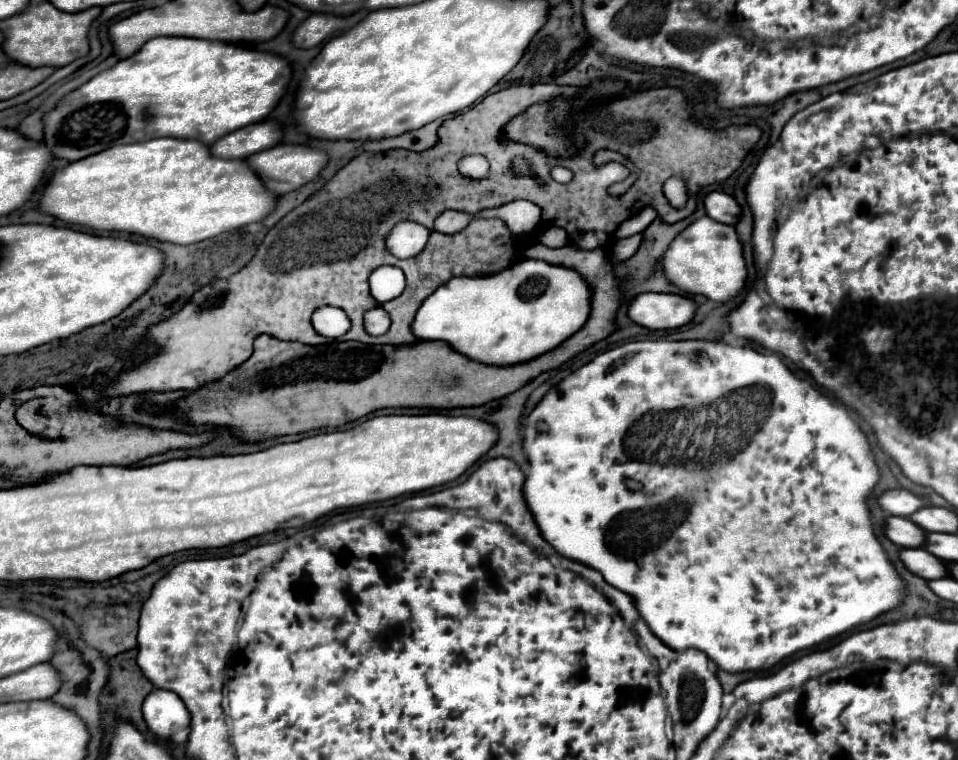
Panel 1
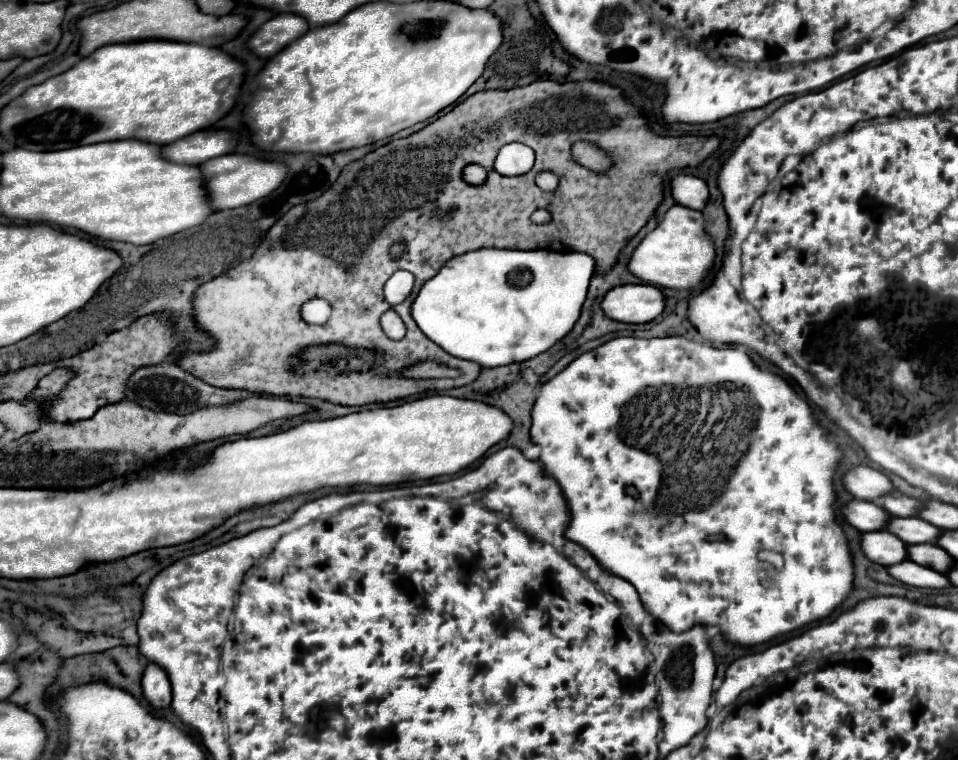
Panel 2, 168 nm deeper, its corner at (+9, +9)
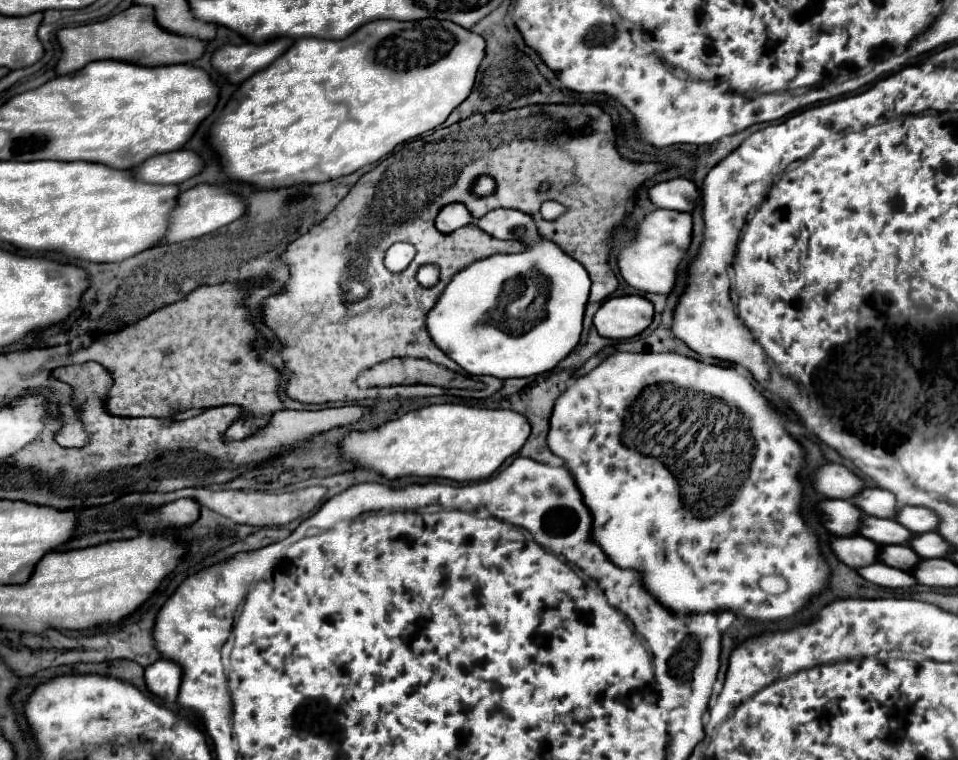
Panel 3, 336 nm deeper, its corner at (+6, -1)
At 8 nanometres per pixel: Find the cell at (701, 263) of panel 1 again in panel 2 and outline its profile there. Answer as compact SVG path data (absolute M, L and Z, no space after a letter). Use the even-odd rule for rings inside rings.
M674 204L664 214L660 224L652 232L648 232L644 240L638 244L638 248L632 252L628 270L642 282L648 282L660 288L692 290L704 280L704 276L712 268L714 256L716 256L714 244L704 234L702 212Z

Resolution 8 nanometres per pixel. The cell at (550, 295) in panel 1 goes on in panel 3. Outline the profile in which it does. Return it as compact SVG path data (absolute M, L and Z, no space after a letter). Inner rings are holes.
M447 204L439 216L437 216L437 230L443 234L449 234L465 224L475 223L489 235L500 238L500 230L514 230L523 227L530 235L530 246L535 250L535 268L495 268L495 278L503 278L507 282L485 282L485 268L463 268L443 290L439 296L439 302L427 312L427 330L431 334L431 340L441 346L441 350L455 360L465 372L481 376L489 374L495 378L523 378L523 376L535 376L541 372L553 370L577 344L583 330L583 312L589 300L589 274L587 270L569 258L557 244L543 242L537 232L536 225L531 217L518 210L496 209L479 220L469 216L467 208L463 204Z

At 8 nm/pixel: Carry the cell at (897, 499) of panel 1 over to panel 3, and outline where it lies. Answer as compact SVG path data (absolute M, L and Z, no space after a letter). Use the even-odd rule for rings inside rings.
M825 464L815 472L815 490L827 498L849 500L855 496L845 494L861 494L865 482L843 464Z

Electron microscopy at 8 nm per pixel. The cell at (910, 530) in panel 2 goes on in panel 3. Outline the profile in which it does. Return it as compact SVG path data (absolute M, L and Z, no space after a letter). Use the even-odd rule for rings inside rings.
M875 516L863 518L859 534L883 546L907 544L913 538L913 534L907 528L903 528L899 522L887 518L875 518Z

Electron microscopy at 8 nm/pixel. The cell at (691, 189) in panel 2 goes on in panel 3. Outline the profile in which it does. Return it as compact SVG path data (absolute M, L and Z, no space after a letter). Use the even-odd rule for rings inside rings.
M675 178L675 180L655 184L649 190L649 198L659 208L677 210L677 212L693 212L695 200L699 198L699 192L691 180Z

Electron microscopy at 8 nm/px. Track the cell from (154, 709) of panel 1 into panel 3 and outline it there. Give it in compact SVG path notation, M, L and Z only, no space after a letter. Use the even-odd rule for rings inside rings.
M161 658L145 668L145 682L151 694L157 694L157 698L161 698L163 702L173 704L177 700L181 684L181 668L179 664Z

